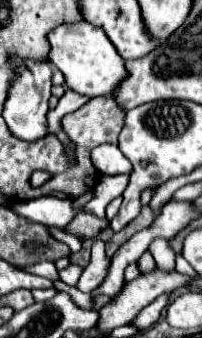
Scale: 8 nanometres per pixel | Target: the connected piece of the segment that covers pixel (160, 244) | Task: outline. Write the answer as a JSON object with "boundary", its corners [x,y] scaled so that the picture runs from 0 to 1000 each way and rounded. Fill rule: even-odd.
{"boundary":[[[782,704],[762,710],[738,728],[782,799],[812,799],[812,805],[842,805],[861,799],[861,746],[842,740],[842,728],[822,728],[822,710],[812,704]]]}

